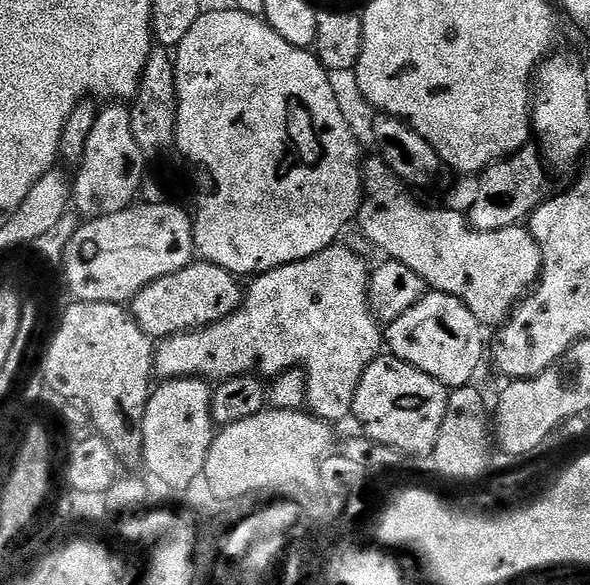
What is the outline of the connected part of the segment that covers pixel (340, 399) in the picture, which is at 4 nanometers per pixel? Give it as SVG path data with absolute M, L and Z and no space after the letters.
M334 245L323 249L323 253L315 253L315 257L307 257L303 261L295 261L291 265L283 265L279 269L264 271L252 280L253 283L244 292L241 306L237 311L227 316L223 321L213 323L209 327L201 327L198 331L187 331L184 335L172 335L170 339L164 340L156 348L153 357L154 372L162 380L166 379L203 379L206 381L224 381L240 375L256 375L258 377L276 377L285 371L300 369L307 377L307 404L308 410L316 415L318 419L325 420L330 425L337 425L340 419L350 418L353 415L353 402L355 393L359 389L359 381L363 381L363 373L367 365L376 359L383 351L383 327L373 316L373 310L369 307L369 277L371 274L370 264L365 264L355 252L349 247Z

